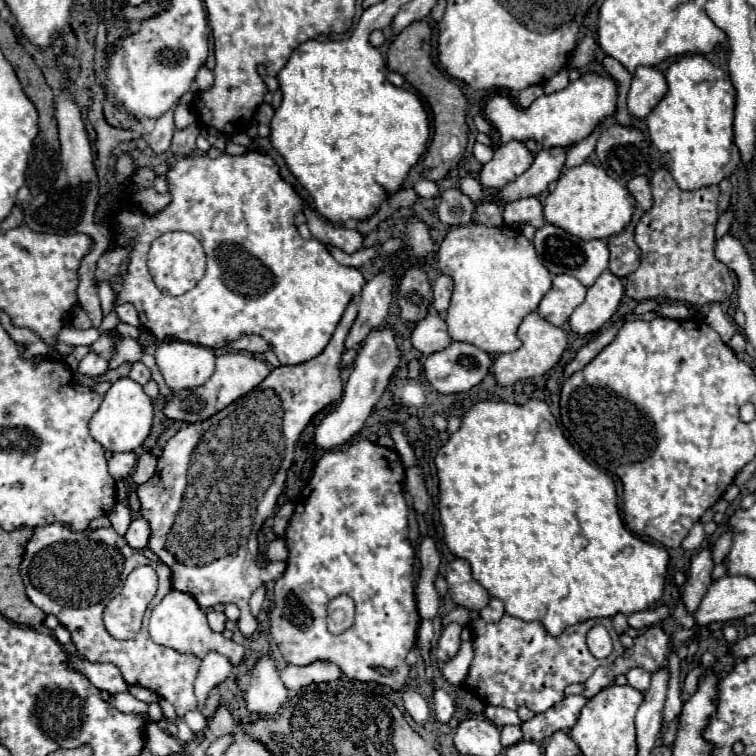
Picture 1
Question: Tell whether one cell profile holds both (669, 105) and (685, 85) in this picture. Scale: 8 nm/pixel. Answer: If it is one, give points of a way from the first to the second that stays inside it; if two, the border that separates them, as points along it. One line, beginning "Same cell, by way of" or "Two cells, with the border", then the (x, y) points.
Same cell, by way of (676, 94)

